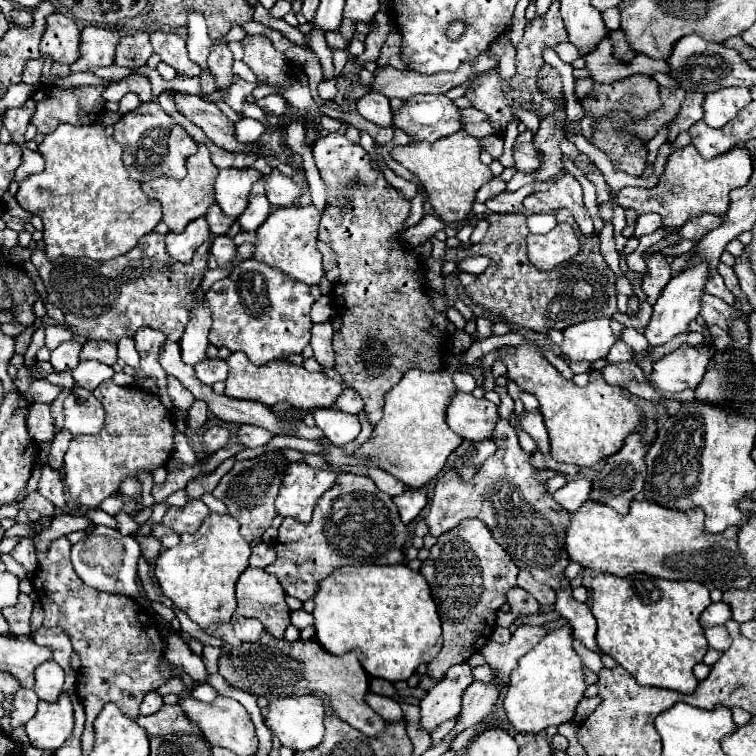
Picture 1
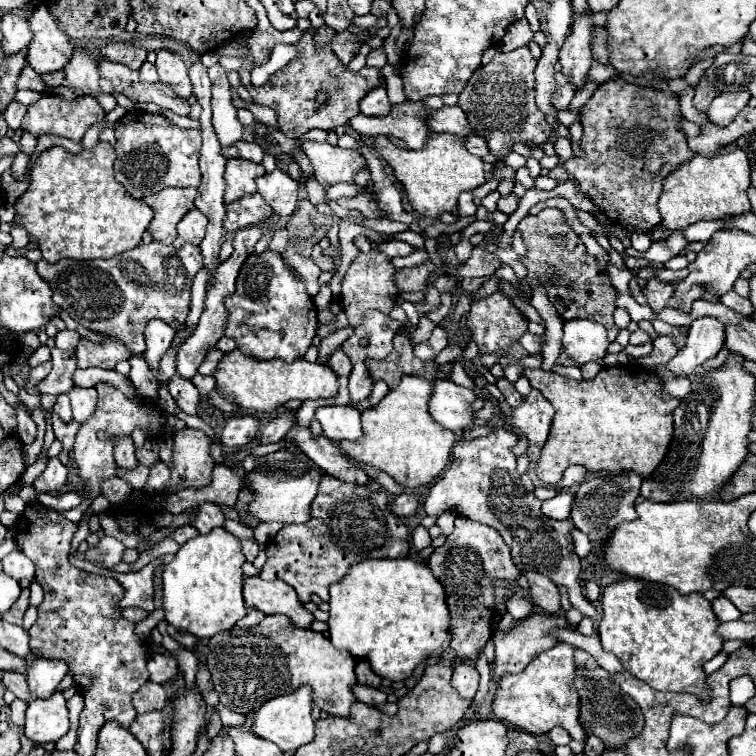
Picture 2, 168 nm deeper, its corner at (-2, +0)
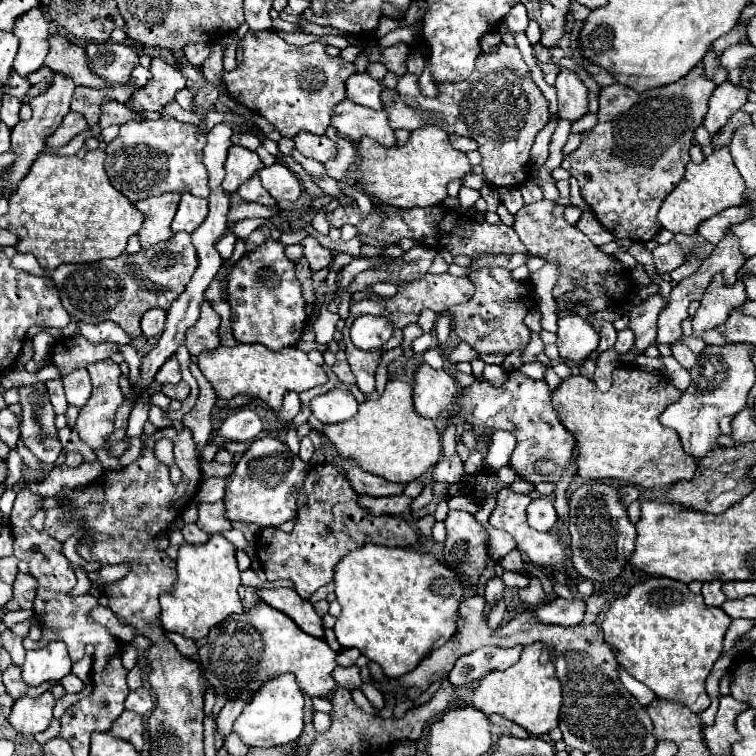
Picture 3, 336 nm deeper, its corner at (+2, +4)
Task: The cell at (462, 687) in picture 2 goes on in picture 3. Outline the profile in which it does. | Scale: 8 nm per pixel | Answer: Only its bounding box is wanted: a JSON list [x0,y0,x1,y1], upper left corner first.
[450,645,524,685]

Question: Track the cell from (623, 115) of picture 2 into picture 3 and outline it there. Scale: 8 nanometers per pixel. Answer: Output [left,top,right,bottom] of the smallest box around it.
[560,63,716,243]

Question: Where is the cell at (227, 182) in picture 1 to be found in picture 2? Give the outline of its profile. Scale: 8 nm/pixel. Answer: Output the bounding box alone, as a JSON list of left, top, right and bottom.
[224,159,266,203]

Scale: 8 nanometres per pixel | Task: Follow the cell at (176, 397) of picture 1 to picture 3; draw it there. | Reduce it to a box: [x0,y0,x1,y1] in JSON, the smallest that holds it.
[162,381,190,401]

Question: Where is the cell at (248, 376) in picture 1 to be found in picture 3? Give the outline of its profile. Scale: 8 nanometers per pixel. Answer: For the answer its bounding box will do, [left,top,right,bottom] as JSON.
[198,345,328,413]

